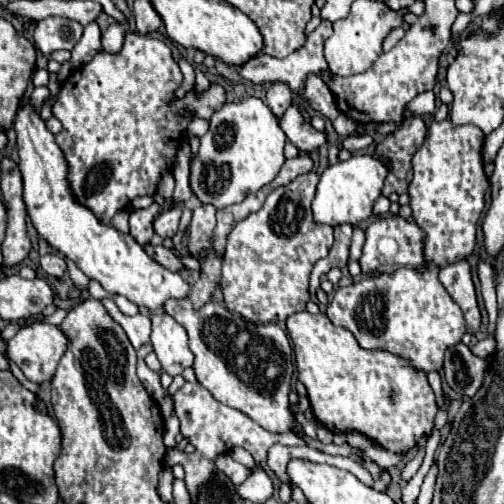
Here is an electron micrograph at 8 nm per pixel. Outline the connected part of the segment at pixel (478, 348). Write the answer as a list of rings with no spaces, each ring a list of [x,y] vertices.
[[[489,336],[489,338],[481,340],[481,342],[477,342],[477,344],[471,348],[471,352],[473,352],[475,356],[479,356],[479,358],[489,358],[489,356],[495,354],[495,346],[497,346],[495,338]]]

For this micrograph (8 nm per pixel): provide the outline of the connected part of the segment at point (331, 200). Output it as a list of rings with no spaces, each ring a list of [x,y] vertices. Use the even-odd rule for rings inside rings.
[[[369,154],[351,156],[349,160],[337,162],[335,166],[327,166],[321,174],[321,180],[317,184],[317,194],[313,198],[313,216],[315,222],[323,224],[351,224],[357,226],[359,222],[367,220],[373,214],[373,202],[381,196],[383,182],[387,178],[389,168],[377,158]]]

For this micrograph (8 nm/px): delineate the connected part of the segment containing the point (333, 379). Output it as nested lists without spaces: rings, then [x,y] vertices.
[[[297,312],[287,318],[285,326],[293,342],[299,380],[307,388],[307,398],[311,402],[315,420],[327,430],[331,430],[333,434],[345,434],[355,430],[395,454],[411,452],[421,438],[431,434],[435,426],[435,414],[439,410],[437,398],[427,382],[425,372],[417,370],[407,358],[397,358],[387,350],[361,348],[349,330],[333,326],[325,314]]]

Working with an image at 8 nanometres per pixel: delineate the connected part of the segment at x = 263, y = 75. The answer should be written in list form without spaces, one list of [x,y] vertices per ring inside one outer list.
[[[323,20],[321,24],[307,36],[306,43],[301,50],[295,50],[293,54],[289,54],[287,58],[273,58],[273,56],[267,56],[267,54],[257,54],[253,58],[249,58],[245,64],[241,64],[237,68],[239,76],[253,82],[253,84],[263,84],[263,82],[275,82],[275,80],[281,80],[285,84],[291,86],[293,92],[303,92],[305,88],[305,78],[309,72],[313,72],[319,75],[321,70],[327,68],[327,62],[324,58],[324,42],[325,38],[331,36],[331,22],[329,20]]]

